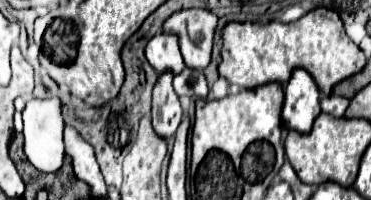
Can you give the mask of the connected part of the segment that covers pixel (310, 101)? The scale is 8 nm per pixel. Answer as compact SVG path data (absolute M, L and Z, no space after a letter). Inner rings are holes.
M295 70L285 86L285 102L281 110L281 120L287 130L307 134L317 118L321 92L317 84L305 70Z

